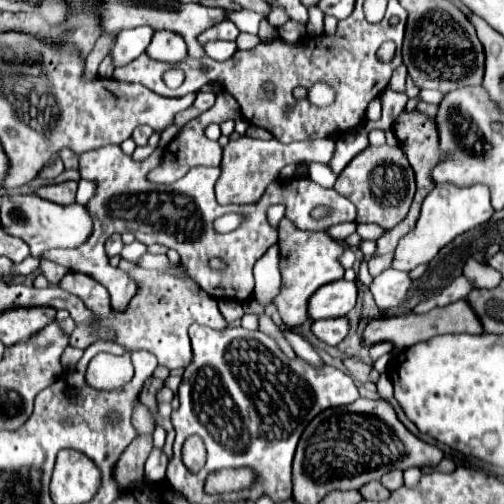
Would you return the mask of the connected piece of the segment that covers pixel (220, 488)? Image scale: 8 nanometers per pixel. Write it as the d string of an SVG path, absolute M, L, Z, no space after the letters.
M224 469L218 473L212 473L206 481L206 491L208 493L230 493L245 489L254 484L256 474L250 469Z

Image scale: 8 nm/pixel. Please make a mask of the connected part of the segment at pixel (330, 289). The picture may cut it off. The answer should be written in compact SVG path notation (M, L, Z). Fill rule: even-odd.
M338 279L330 285L324 285L310 297L310 319L336 319L344 317L356 305L356 283Z

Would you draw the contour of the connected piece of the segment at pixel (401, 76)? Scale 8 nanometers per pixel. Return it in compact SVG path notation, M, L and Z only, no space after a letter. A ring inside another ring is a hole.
M400 65L394 73L392 73L392 79L390 79L390 89L392 91L400 91L400 93L404 93L406 91L406 67L404 65Z

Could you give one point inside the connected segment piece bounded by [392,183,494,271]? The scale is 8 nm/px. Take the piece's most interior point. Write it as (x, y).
(448, 211)

